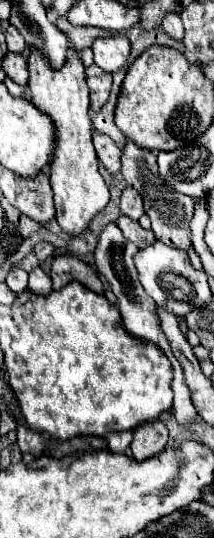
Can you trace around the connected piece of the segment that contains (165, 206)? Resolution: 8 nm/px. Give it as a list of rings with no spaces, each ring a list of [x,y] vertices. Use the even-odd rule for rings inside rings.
[[[127,139],[125,147],[121,151],[121,173],[123,173],[125,181],[133,189],[137,189],[139,195],[143,197],[145,213],[151,219],[151,229],[153,229],[157,241],[163,241],[165,245],[177,245],[183,251],[187,251],[187,247],[191,247],[189,221],[193,217],[193,199],[183,193],[177,193],[173,187],[169,187],[161,179],[159,167],[157,167],[157,155],[153,151],[137,147],[133,141]]]

